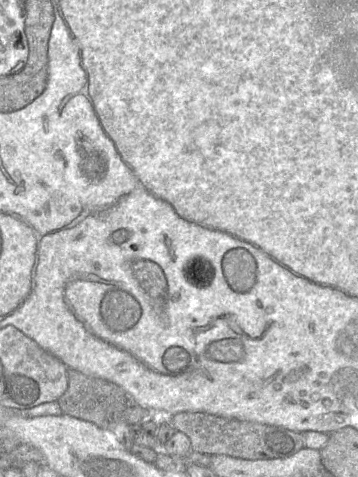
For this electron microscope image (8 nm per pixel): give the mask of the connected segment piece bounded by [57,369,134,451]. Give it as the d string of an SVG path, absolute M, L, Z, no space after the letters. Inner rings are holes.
M74 369L67 371L68 386L57 400L62 414L91 422L102 429L113 432L123 446L131 451L134 444L134 430L125 420L126 392L119 385L103 378L85 375Z

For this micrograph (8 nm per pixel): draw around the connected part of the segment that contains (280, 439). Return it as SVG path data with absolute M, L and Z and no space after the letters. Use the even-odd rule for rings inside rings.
M180 412L168 419L176 431L186 434L191 441L191 451L208 455L227 455L247 460L287 458L305 447L303 434L279 426L252 421L241 421L202 412Z

